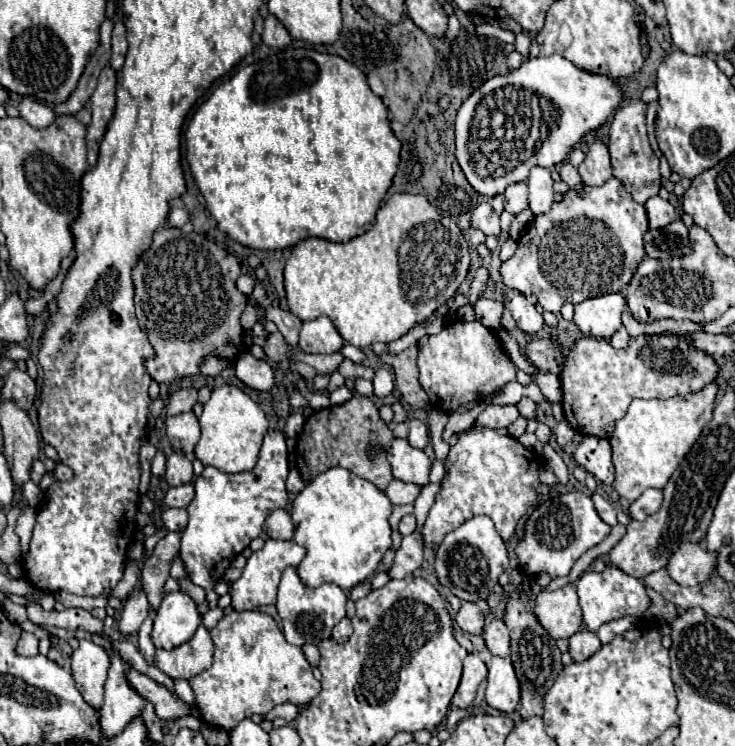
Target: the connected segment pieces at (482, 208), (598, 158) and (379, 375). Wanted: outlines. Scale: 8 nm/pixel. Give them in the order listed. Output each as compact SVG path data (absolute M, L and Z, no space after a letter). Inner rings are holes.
M482 201L474 209L470 225L474 229L480 229L484 235L492 235L492 237L500 235L500 217L494 213L494 209L490 207L490 203L486 203L486 201Z
M602 141L592 143L578 171L584 185L604 185L612 177L608 147Z
M380 367L372 379L374 383L374 395L376 397L388 397L394 389L394 377L388 367Z

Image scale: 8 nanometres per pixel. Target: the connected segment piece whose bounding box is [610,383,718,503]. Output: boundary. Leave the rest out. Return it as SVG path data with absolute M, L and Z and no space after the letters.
M710 383L698 393L672 399L634 399L610 437L612 459L616 467L614 489L626 501L636 501L644 489L664 489L672 471L700 437L704 425L712 419L718 385Z

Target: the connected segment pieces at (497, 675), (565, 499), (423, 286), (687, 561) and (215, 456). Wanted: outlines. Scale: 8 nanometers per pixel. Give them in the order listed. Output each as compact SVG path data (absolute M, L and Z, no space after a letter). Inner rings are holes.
M492 657L488 667L486 703L502 713L516 711L520 703L520 683L516 679L510 659Z
M574 491L560 495L542 503L526 521L524 539L516 547L516 555L520 559L520 567L526 575L536 577L546 571L550 577L564 577L570 573L572 565L600 541L604 541L610 533L610 525L606 525L594 509L594 501L590 495Z
M394 193L376 213L376 223L372 225L370 231L366 231L364 235L360 237L354 237L352 241L348 243L332 243L332 241L324 241L324 239L316 239L316 237L310 237L310 239L304 239L300 241L298 245L292 247L292 255L290 259L286 261L286 269L284 269L284 287L286 287L286 299L288 299L288 307L290 311L300 317L302 321L312 321L320 315L326 315L338 329L338 333L342 335L344 341L348 341L350 345L354 347L370 347L372 343L376 341L384 341L384 343L390 343L390 341L396 341L400 339L402 335L406 335L416 323L420 321L426 321L428 317L434 315L434 311L444 305L450 297L454 297L456 289L460 287L460 283L466 279L466 273L470 269L470 253L468 253L468 243L466 239L462 237L456 221L448 219L448 217L442 217L426 199L426 195L410 195L410 193Z
M682 543L678 551L670 557L666 569L674 581L692 587L708 581L708 577L714 575L714 563L716 563L716 553L706 551L704 545Z
M222 385L212 391L210 401L204 405L200 427L202 437L194 449L196 457L204 465L212 465L224 473L244 473L250 471L258 461L258 451L268 429L268 419L258 403L254 403L244 391L234 385Z

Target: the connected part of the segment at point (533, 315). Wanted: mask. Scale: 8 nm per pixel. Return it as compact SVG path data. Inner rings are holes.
M516 293L516 295L508 301L508 311L510 311L512 317L516 319L518 327L520 327L524 333L528 333L528 335L538 333L538 331L544 327L542 315L536 311L536 307L534 307L522 293Z

